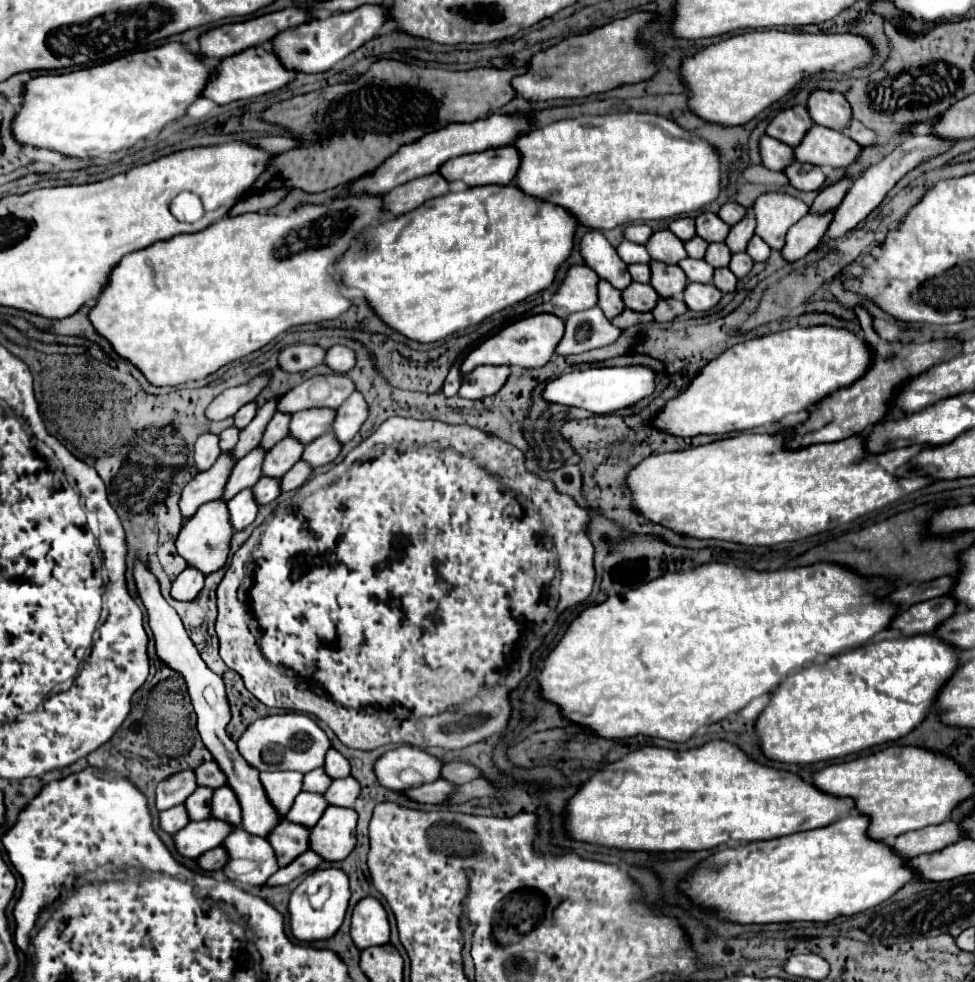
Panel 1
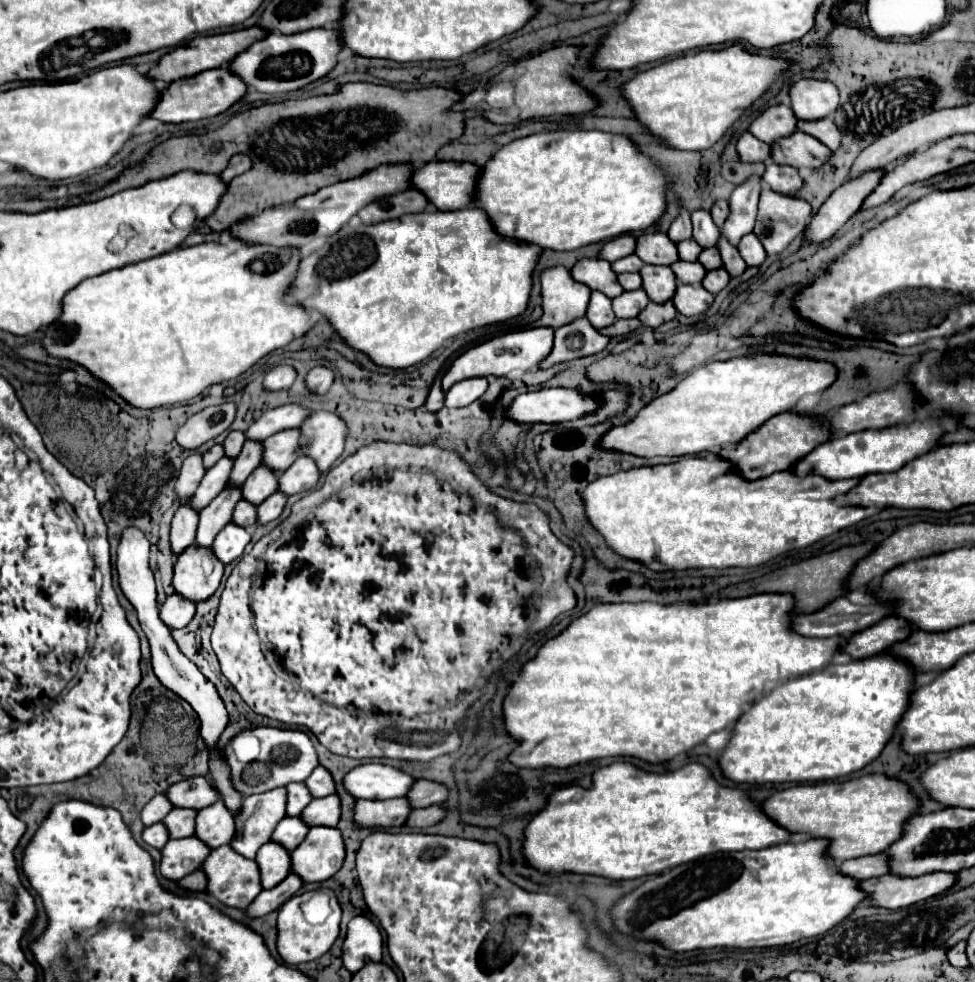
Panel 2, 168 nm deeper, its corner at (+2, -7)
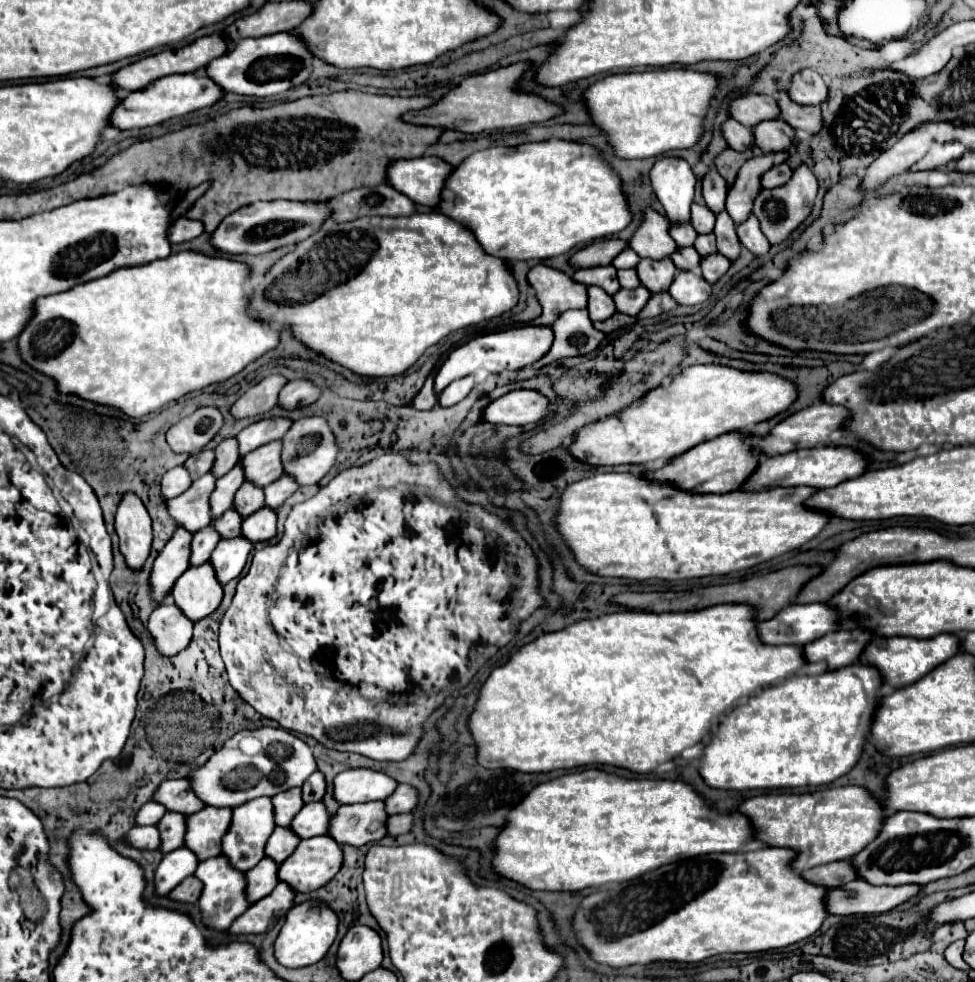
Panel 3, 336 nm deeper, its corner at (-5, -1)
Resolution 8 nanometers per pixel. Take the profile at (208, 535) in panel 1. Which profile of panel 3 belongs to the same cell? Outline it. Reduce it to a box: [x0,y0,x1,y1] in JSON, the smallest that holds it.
[172,564,222,622]

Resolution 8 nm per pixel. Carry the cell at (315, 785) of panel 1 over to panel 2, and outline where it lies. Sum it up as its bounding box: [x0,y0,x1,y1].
[287,782,313,816]

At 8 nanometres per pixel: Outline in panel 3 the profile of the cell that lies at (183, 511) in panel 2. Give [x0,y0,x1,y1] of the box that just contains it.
[148,528,192,602]

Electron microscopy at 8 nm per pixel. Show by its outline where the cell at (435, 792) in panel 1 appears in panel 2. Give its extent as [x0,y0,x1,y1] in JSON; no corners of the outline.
[355,798,413,828]

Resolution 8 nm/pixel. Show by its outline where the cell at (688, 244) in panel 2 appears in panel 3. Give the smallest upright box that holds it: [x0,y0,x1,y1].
[670,222,698,246]

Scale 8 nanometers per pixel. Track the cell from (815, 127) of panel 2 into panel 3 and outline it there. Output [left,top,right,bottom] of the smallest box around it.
[776,92,822,134]

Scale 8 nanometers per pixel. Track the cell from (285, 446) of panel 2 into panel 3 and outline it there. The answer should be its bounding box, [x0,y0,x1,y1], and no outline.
[240,442,282,486]

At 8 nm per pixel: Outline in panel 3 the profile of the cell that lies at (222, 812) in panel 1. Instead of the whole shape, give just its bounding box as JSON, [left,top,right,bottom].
[184,806,232,862]

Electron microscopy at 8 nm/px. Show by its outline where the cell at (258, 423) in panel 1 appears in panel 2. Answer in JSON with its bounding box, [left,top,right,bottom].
[191,456,233,510]

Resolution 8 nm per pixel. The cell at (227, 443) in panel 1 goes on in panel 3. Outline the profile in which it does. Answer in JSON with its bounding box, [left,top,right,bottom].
[184,450,214,480]

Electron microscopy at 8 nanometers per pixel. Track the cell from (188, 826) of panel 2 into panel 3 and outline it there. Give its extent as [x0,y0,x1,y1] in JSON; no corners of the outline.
[158,812,186,854]

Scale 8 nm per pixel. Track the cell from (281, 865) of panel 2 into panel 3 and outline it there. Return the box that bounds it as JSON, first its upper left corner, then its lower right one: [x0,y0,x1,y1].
[246,858,278,904]

